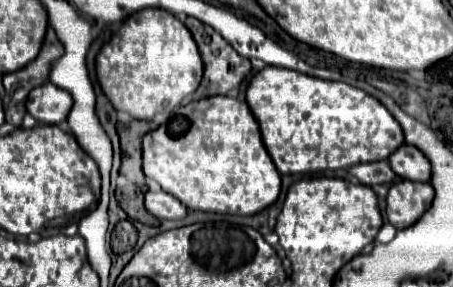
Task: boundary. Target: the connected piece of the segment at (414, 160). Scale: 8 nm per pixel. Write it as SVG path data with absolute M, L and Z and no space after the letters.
M401 145L391 157L389 157L391 169L401 177L409 181L429 183L433 177L433 169L429 159L413 145Z

